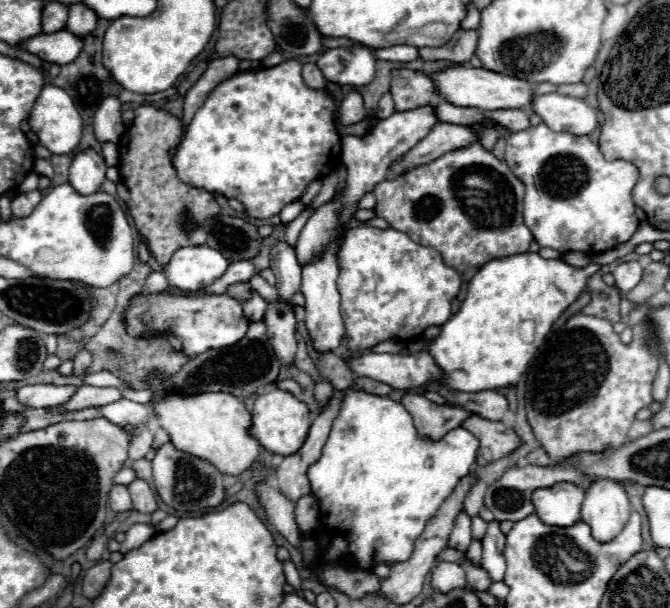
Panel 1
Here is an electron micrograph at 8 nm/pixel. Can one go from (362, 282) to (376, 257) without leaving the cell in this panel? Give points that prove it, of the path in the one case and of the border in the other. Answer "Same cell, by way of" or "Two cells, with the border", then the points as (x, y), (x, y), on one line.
Same cell, by way of (353, 269)

